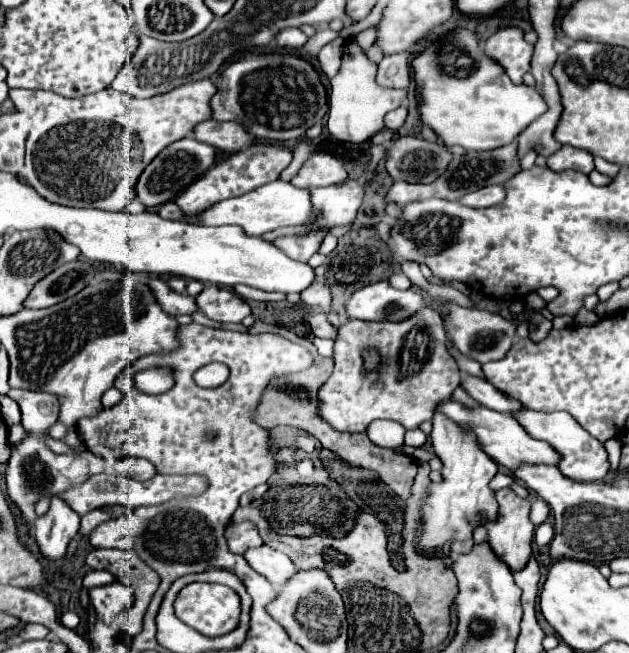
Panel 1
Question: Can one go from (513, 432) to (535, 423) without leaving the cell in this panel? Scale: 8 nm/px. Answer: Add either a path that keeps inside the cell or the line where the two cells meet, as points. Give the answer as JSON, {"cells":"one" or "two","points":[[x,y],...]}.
{"cells":"two","points":[[511,414],[511,417],[530,436],[546,441],[553,447],[560,455],[558,466]]}

